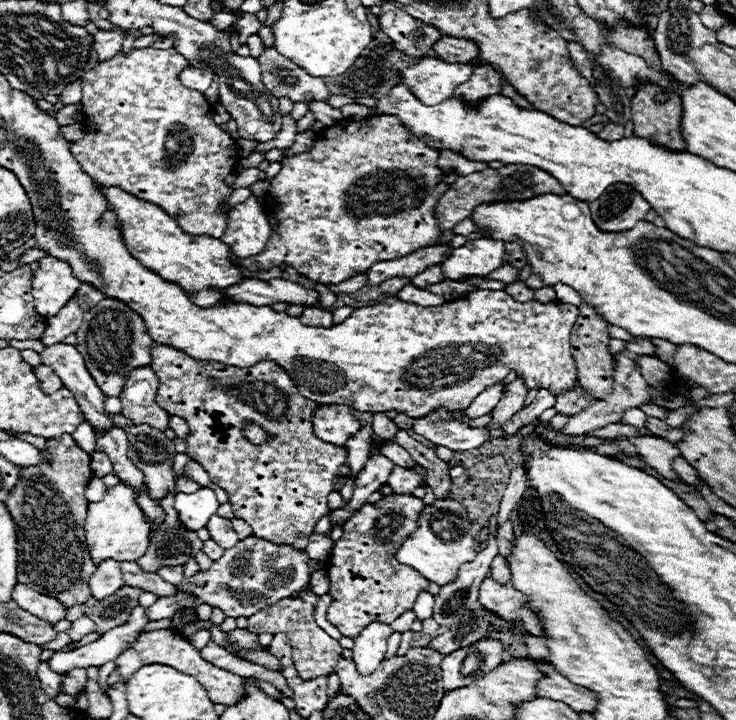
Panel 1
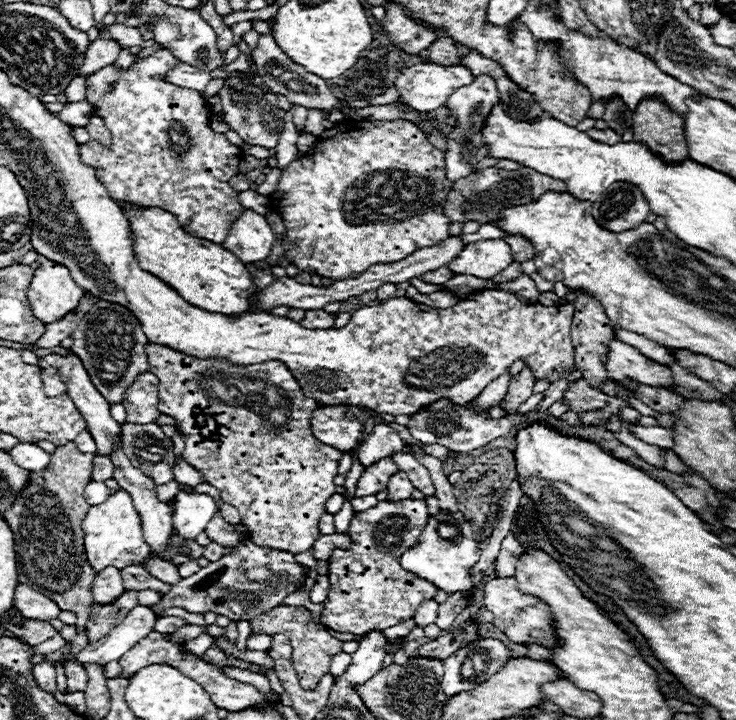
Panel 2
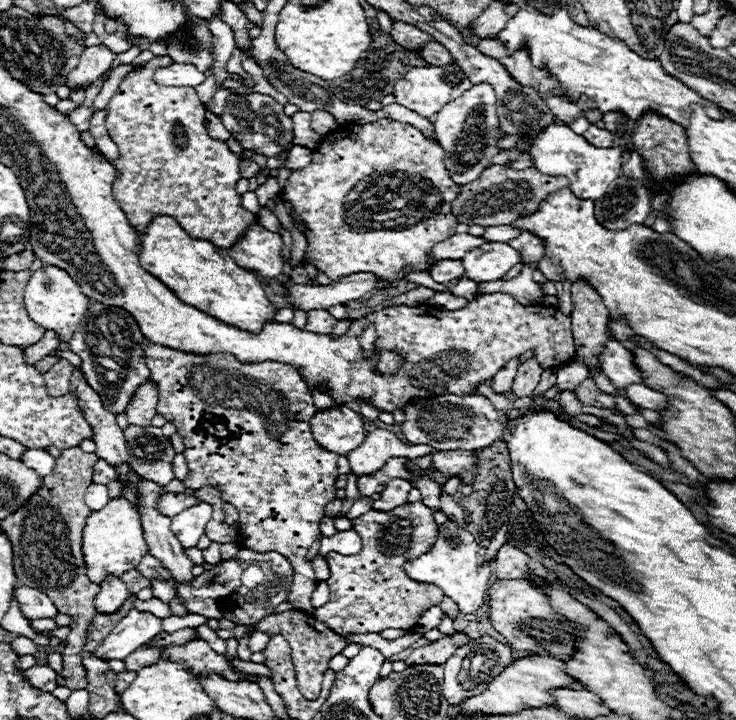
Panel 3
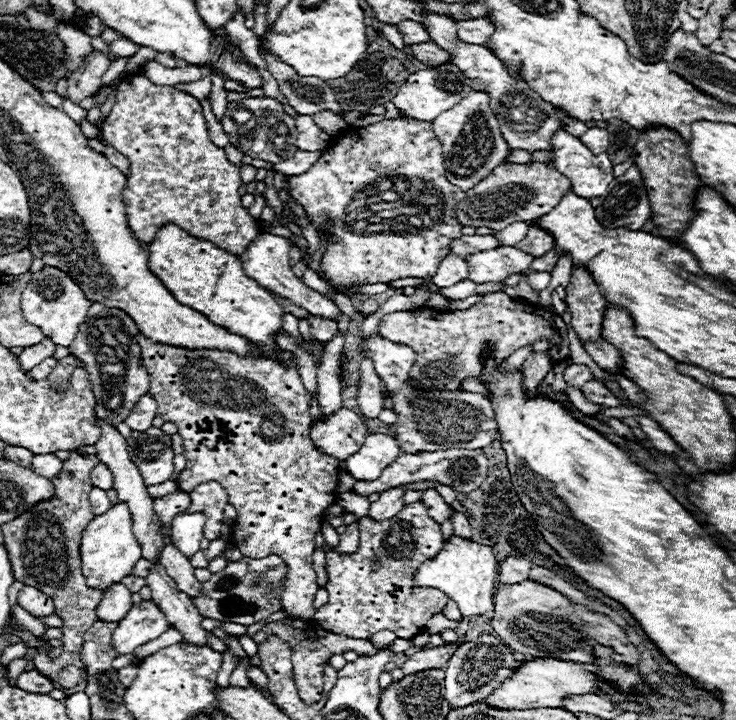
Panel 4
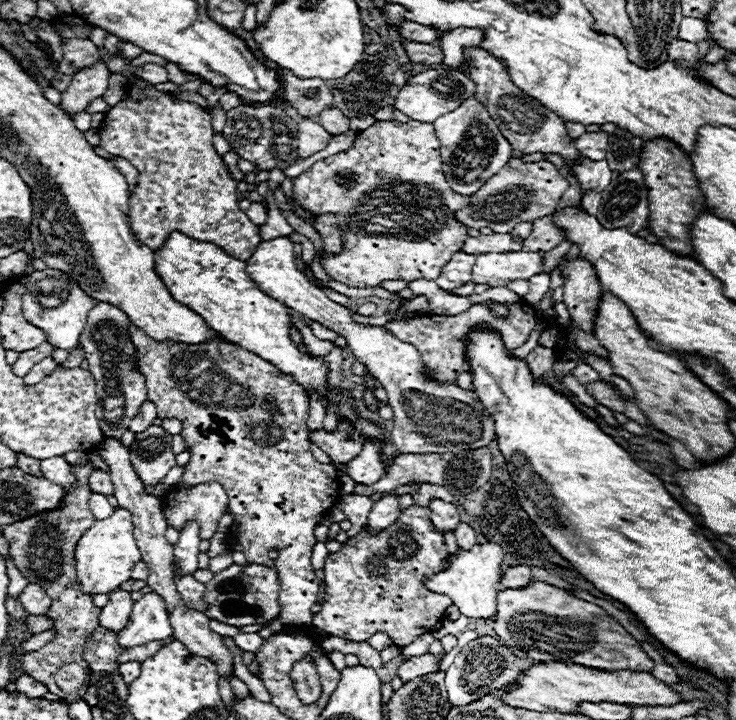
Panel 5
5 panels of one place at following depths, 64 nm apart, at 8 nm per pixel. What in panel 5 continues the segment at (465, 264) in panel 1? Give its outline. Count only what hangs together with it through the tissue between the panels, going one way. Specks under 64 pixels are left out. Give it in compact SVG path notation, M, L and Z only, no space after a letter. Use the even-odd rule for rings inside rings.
M490 252L480 254L472 266L472 282L506 286L512 280L528 280L542 272L542 256L536 252Z

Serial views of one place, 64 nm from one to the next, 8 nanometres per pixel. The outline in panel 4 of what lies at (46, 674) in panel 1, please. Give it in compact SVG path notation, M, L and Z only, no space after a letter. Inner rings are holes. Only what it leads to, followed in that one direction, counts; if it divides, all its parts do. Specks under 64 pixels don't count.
M26 670L24 674L20 674L18 676L18 686L22 690L36 692L36 694L48 694L50 690L54 690L52 680L46 678L44 674L40 674L38 670Z

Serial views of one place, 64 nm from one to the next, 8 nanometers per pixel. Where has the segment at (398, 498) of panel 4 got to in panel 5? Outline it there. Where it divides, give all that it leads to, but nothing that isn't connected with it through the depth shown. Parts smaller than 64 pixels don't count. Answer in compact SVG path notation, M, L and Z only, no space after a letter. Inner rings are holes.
M384 496L378 502L374 502L370 516L368 516L368 528L372 532L382 530L384 526L390 526L396 518L400 516L400 506L398 506L398 496Z

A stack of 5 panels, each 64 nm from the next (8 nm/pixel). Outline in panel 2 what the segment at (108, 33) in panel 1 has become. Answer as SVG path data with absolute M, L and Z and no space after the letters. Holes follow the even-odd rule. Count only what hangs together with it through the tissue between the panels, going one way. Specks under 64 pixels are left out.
M96 38L90 46L88 46L88 54L84 58L84 66L80 66L80 74L92 74L96 70L100 70L100 66L108 66L112 62L116 62L118 54L120 54L122 46L118 44L118 40L106 40L106 38Z

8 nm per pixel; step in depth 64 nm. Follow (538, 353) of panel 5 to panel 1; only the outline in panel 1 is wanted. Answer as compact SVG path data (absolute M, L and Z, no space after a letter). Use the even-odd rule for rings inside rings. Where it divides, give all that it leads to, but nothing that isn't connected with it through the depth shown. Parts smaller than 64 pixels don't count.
M514 380L512 384L506 386L504 396L502 396L500 402L496 404L496 408L492 410L492 420L490 420L490 424L488 424L490 440L500 438L500 436L504 434L502 426L504 426L518 410L522 410L524 400L526 400L526 388L524 388L524 382L522 382L522 380Z

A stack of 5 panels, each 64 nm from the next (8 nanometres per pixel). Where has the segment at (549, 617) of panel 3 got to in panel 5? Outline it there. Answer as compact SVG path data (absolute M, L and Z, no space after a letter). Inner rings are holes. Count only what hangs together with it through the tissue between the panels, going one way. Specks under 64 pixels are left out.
M530 582L524 588L504 588L498 594L498 612L494 618L494 632L498 638L508 646L524 652L528 658L536 662L568 662L568 664L580 664L586 668L600 668L600 670L644 670L648 672L654 662L646 656L646 652L638 646L638 642L612 618L608 616L600 606L584 602L566 590L560 590L556 586L544 584L544 582Z

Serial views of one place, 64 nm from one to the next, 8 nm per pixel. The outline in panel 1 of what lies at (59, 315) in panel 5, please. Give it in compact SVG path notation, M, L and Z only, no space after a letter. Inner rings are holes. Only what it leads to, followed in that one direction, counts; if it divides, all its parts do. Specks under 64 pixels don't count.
M42 258L40 268L34 274L32 282L32 296L36 312L40 312L44 318L56 316L60 308L74 296L74 292L80 286L80 280L72 274L72 268L54 258Z

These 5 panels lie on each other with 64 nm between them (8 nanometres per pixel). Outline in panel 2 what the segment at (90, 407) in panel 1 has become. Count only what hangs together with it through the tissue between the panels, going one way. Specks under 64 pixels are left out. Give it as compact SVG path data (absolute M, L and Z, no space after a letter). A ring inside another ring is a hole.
M74 352L68 354L68 356L48 354L48 356L42 356L42 358L40 358L40 368L48 368L48 366L52 366L52 368L58 370L62 382L66 384L66 392L68 392L68 394L72 396L72 400L76 402L76 408L80 410L80 414L84 414L84 420L86 420L86 424L88 424L88 430L90 430L90 434L92 434L92 438L94 438L94 442L96 442L96 446L98 446L96 454L108 454L108 456L110 456L110 452L112 452L112 450L110 450L110 448L112 448L112 438L114 438L116 434L120 434L122 428L120 428L120 424L110 416L108 402L106 402L106 398L96 390L96 386L92 384L92 380L88 378L88 372L86 372L82 360L80 360Z

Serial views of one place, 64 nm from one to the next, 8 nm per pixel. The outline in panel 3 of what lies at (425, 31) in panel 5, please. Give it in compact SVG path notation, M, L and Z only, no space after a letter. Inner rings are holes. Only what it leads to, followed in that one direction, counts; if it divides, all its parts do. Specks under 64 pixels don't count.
M392 20L392 32L390 32L392 40L410 50L410 52L418 52L422 46L426 46L428 42L432 42L432 36L422 32L420 28L408 24L408 22L400 22L400 20Z

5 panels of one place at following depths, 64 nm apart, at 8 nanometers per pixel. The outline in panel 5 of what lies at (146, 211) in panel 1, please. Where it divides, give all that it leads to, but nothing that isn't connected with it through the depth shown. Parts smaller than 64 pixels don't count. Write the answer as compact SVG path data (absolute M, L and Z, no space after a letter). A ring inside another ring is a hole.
M174 230L164 240L162 248L154 252L154 268L174 300L202 314L202 318L214 330L220 330L224 338L272 362L284 374L292 374L296 382L300 382L306 390L314 386L316 392L324 396L326 364L322 362L322 358L302 356L296 350L288 336L288 326L292 318L286 306L270 298L248 278L246 262L228 256L224 250L210 242L198 242Z

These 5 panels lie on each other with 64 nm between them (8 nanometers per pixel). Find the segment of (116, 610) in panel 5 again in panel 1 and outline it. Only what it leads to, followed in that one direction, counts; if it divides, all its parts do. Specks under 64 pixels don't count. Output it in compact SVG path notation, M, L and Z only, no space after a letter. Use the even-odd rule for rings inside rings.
M106 558L96 566L96 572L90 578L90 592L94 598L106 598L108 594L114 594L120 584L124 584L120 564L112 558Z

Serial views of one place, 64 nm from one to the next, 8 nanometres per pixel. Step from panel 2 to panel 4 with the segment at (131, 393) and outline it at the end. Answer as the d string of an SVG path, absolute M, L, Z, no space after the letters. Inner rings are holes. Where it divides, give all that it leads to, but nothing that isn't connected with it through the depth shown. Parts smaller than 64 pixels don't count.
M144 394L144 396L140 396L140 400L134 406L132 414L128 414L126 424L132 430L144 432L144 430L148 430L152 426L152 420L154 418L156 418L156 400L150 394Z

